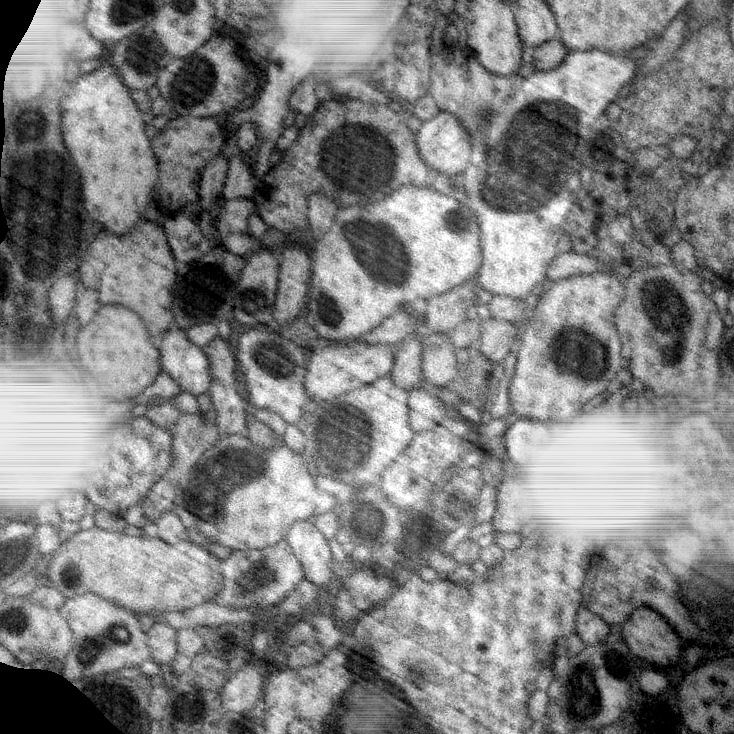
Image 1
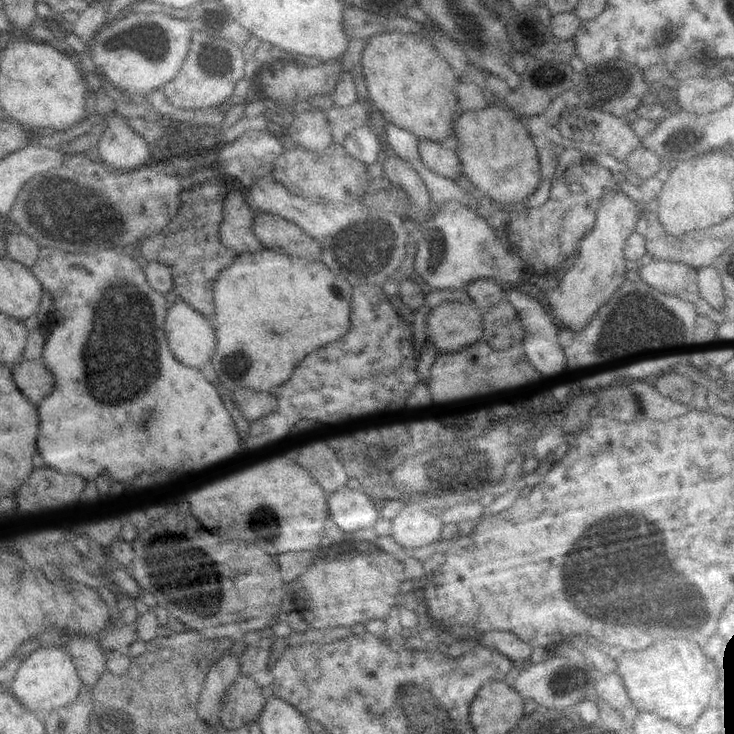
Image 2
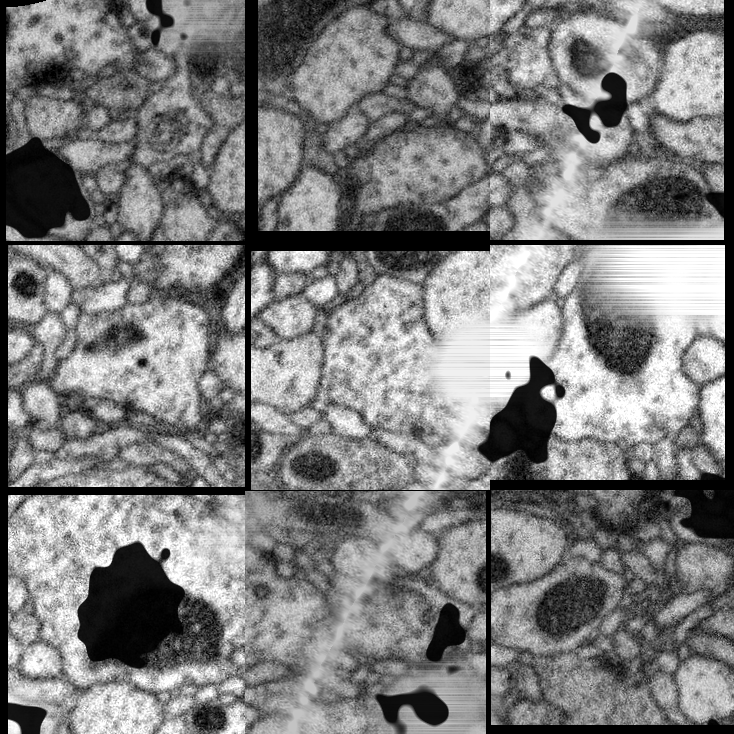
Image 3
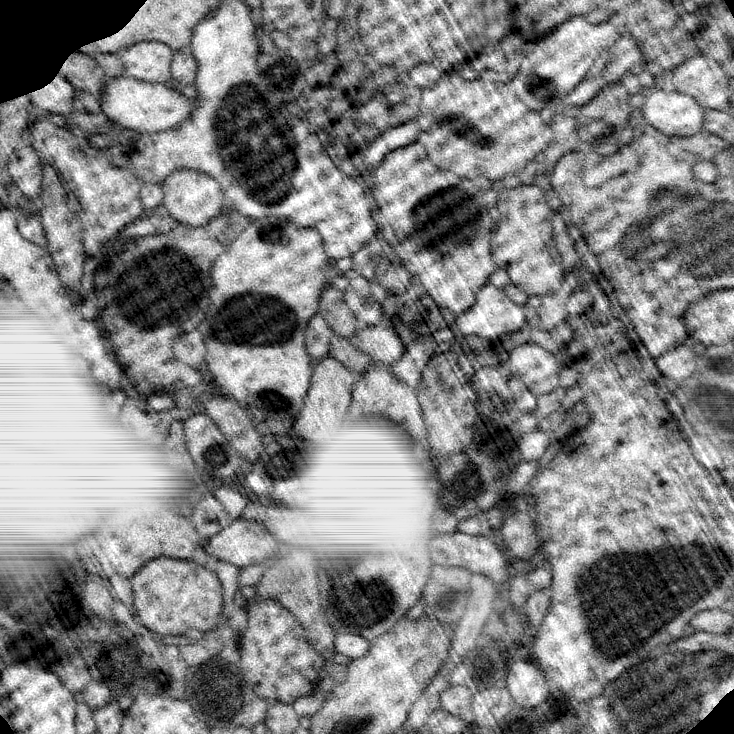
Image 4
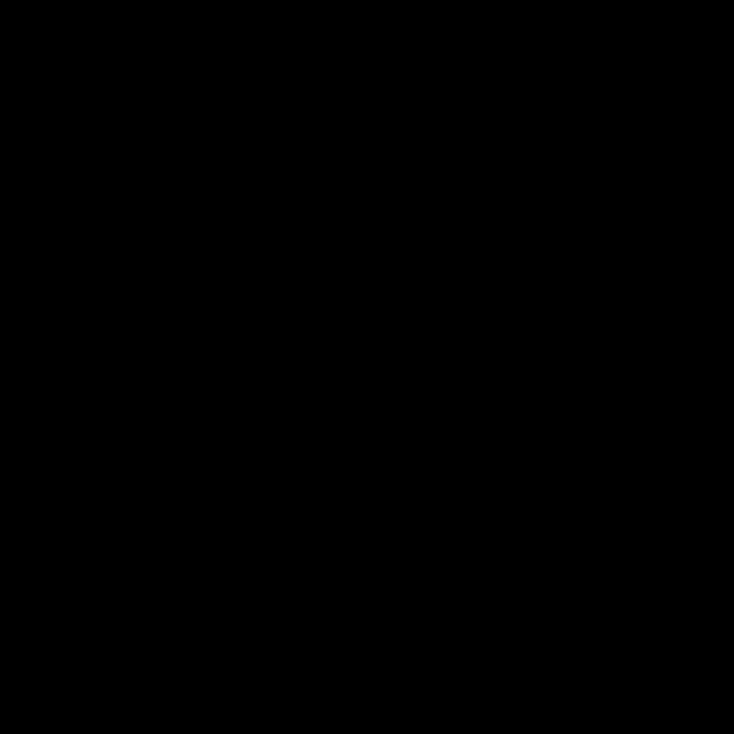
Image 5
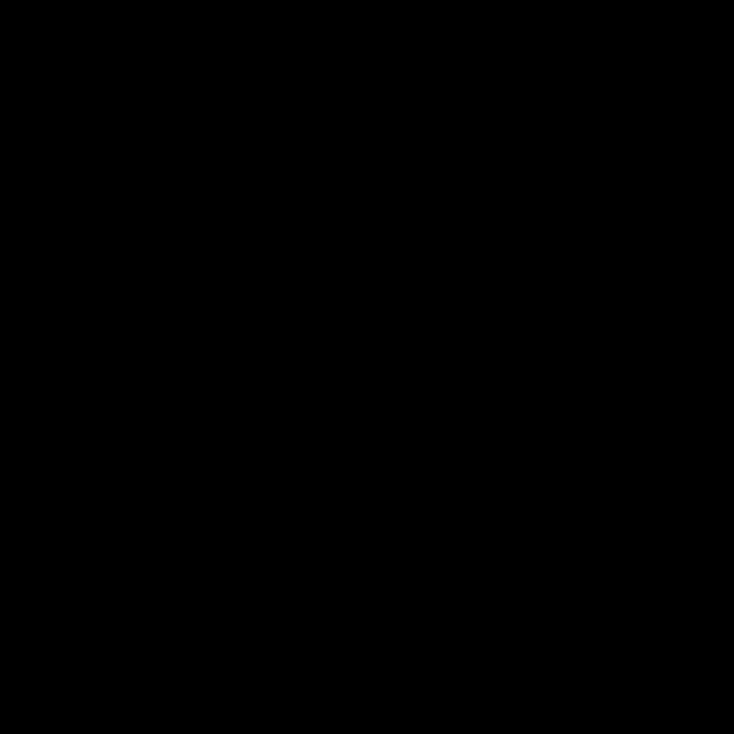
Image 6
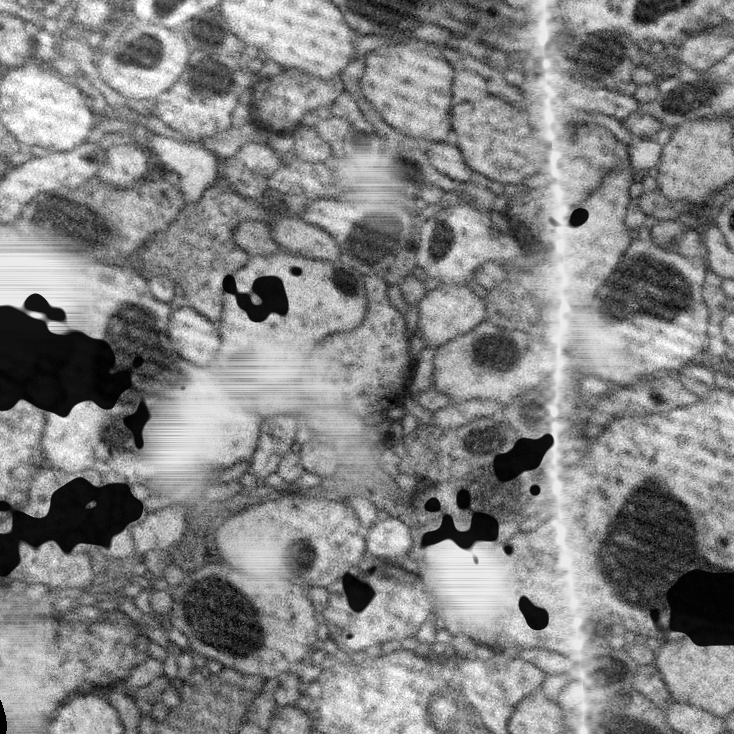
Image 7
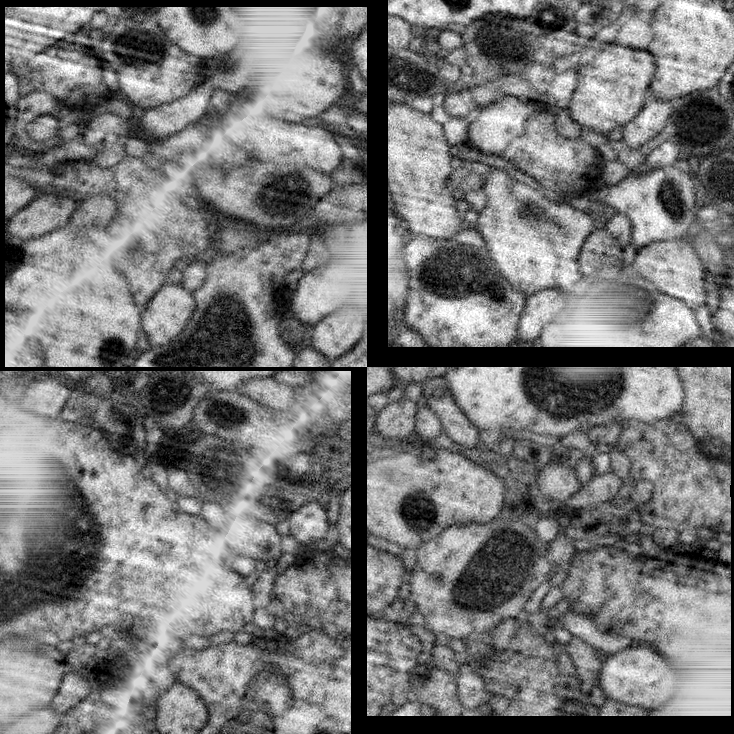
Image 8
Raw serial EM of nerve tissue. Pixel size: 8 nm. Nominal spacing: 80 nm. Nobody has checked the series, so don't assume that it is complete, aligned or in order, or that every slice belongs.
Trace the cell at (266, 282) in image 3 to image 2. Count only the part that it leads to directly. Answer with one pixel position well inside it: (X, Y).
(541, 343)

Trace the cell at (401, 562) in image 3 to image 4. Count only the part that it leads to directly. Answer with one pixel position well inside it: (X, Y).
(493, 314)

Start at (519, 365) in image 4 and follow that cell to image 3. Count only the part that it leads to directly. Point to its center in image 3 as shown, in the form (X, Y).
(355, 557)

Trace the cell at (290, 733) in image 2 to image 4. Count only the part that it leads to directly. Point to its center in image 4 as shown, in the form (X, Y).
(668, 110)

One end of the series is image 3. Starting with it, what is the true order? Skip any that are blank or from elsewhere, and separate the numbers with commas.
3, 2, 7, 8, 1, 4

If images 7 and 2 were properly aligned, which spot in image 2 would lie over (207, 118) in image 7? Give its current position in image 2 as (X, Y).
(206, 103)

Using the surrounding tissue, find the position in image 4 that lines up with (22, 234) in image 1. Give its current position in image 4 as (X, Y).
(29, 605)

